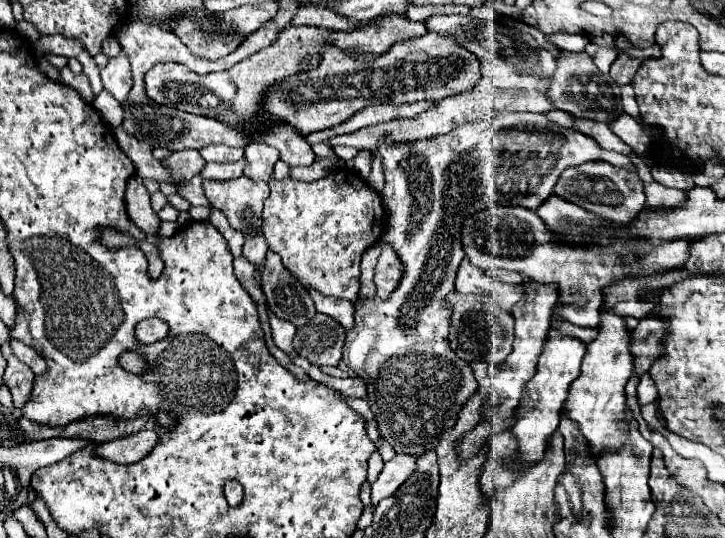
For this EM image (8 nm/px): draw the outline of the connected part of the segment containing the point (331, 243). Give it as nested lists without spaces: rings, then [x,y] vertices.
[[[337,170],[321,180],[271,180],[271,196],[263,206],[263,234],[269,250],[277,252],[285,268],[309,290],[317,288],[325,296],[357,300],[361,254],[383,236],[385,206],[357,172]]]

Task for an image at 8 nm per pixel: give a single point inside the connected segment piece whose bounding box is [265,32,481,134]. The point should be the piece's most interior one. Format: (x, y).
(431, 68)

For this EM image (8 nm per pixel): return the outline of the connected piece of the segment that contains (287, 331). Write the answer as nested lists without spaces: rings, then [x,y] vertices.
[[[269,314],[269,320],[271,320],[271,330],[273,330],[273,340],[275,344],[287,352],[289,356],[297,356],[295,348],[293,348],[293,336],[295,336],[295,326],[289,326],[287,322],[281,322],[277,316],[271,316]]]

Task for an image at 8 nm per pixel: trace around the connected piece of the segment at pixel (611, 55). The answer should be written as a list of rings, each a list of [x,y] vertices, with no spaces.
[[[589,42],[587,48],[585,48],[585,52],[593,58],[593,62],[597,64],[597,68],[599,68],[603,74],[607,74],[607,72],[609,72],[609,66],[613,64],[613,60],[615,60],[615,58],[619,56],[619,52],[623,52],[623,50],[619,50],[617,46],[597,46],[597,44]]]

